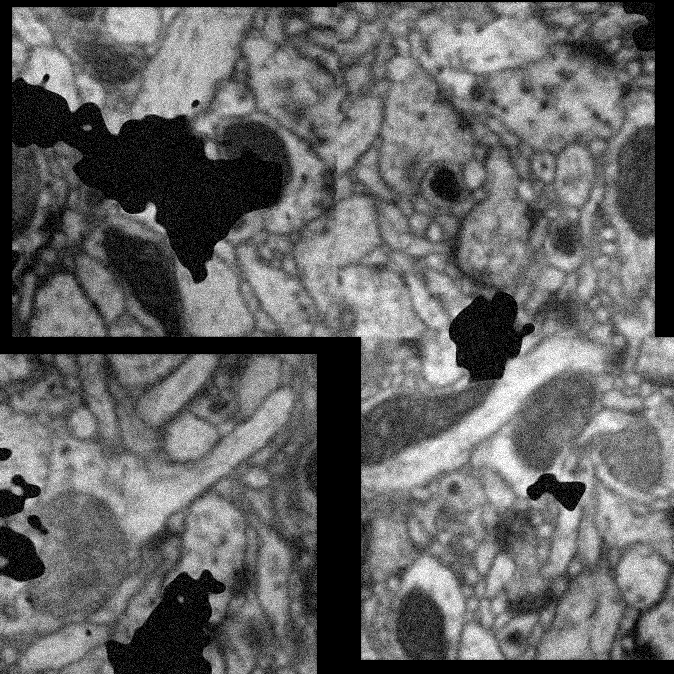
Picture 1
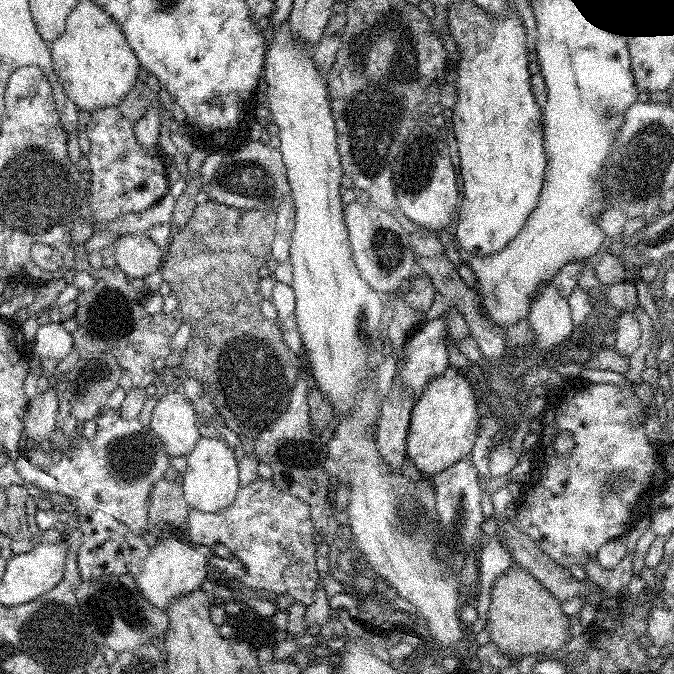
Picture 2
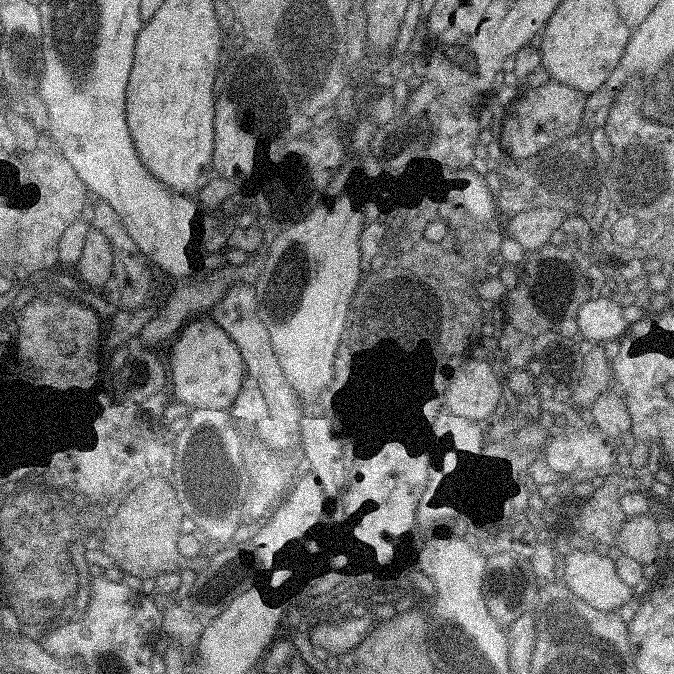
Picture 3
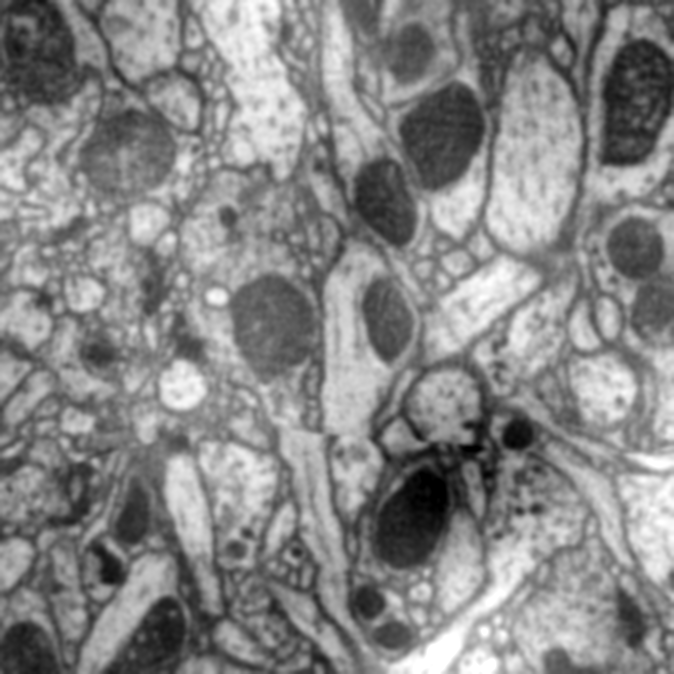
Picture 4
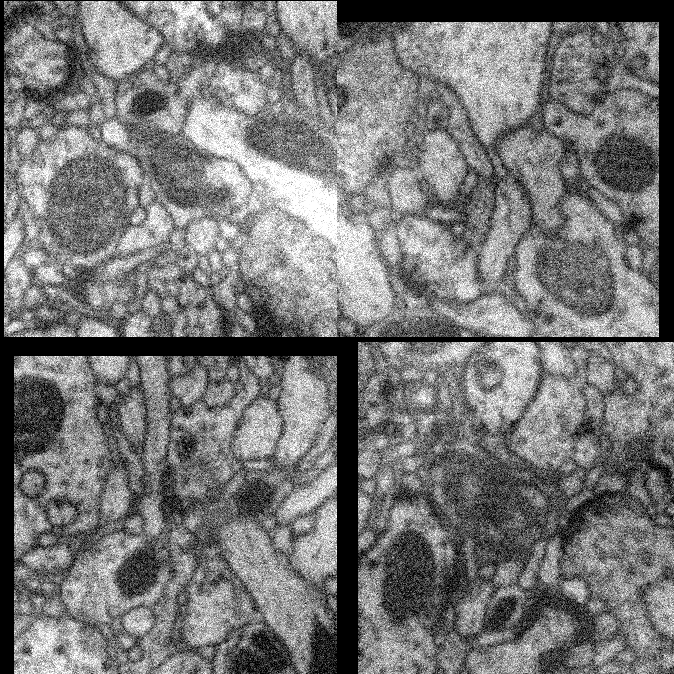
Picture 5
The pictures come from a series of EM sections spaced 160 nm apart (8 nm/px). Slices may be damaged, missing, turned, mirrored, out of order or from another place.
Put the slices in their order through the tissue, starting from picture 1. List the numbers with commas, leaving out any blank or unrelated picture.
1, 5, 2, 3, 4

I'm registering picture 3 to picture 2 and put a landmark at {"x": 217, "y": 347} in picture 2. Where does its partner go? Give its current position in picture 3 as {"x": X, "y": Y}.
{"x": 437, "y": 299}

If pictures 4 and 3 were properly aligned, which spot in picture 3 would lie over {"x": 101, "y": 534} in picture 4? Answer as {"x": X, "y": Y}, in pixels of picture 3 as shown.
{"x": 517, "y": 551}

